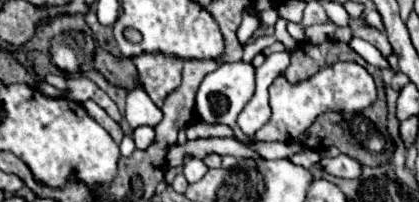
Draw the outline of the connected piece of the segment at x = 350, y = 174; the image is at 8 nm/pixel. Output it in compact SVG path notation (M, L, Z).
M321 151L321 167L325 173L335 175L335 177L347 177L347 179L355 179L361 175L361 165L347 157L347 155L339 155L339 157L329 157Z

